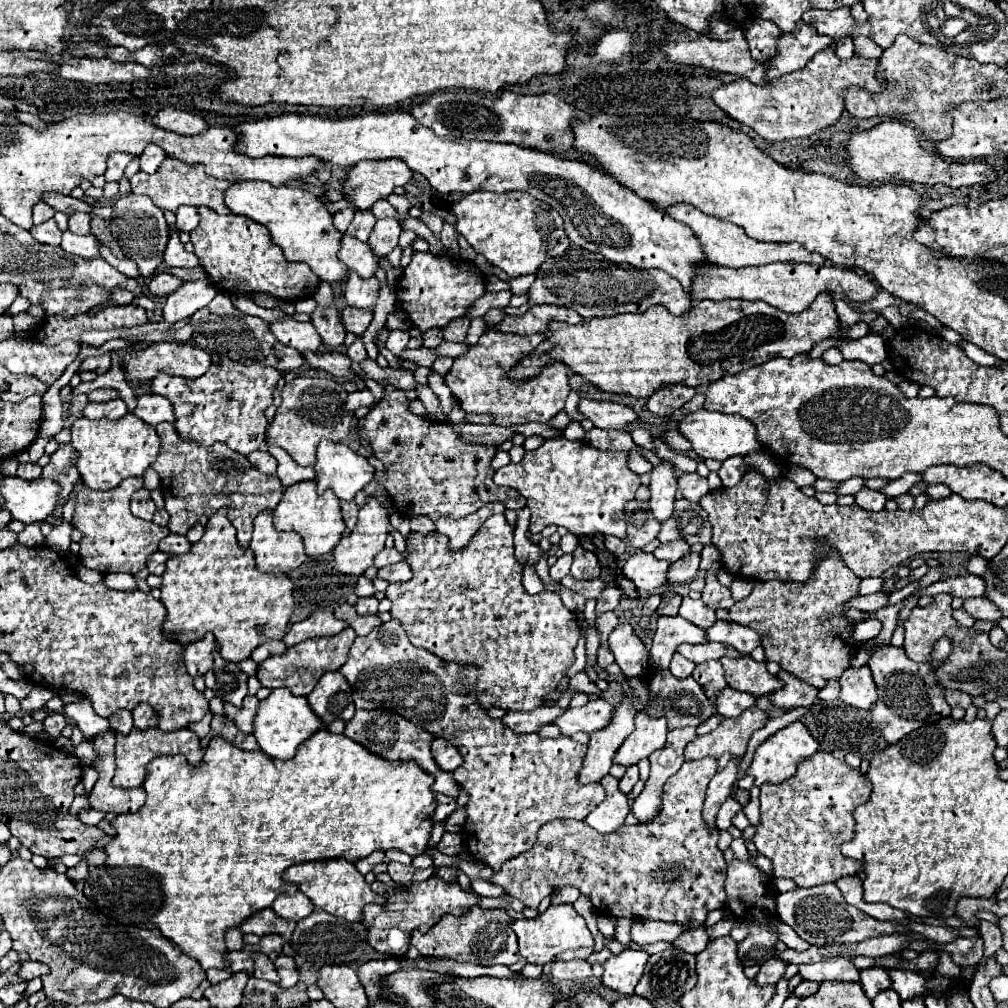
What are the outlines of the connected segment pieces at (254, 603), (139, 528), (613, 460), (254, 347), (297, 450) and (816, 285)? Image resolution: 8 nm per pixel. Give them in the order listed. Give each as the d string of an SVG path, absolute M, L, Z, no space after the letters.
M219 509L213 513L205 525L203 537L191 545L191 551L185 555L171 555L167 561L167 569L163 573L161 583L161 601L167 609L163 631L171 633L175 641L181 645L191 645L205 637L205 633L213 633L219 641L219 653L225 661L239 663L249 659L253 649L265 643L267 639L283 639L289 627L289 617L293 613L293 583L287 575L277 573L261 573L255 567L253 551L241 549L235 539L235 529L227 519L227 509Z
M125 479L111 491L93 491L83 487L75 497L73 527L81 531L81 551L79 559L85 567L95 569L103 575L107 573L131 573L145 569L147 557L157 551L157 543L169 535L167 527L155 525L153 521L143 521L131 515L129 499L133 491L143 487L143 479Z
M565 437L547 439L539 449L527 451L519 463L509 463L497 469L497 477L493 477L495 485L513 487L525 499L531 509L531 527L533 535L541 533L547 525L563 525L569 533L587 535L587 533L603 533L625 539L625 503L635 497L641 481L639 475L627 467L627 453L623 451L599 451L591 447L587 441L569 441Z
M217 293L215 299L209 305L205 305L203 309L199 309L191 317L189 323L195 327L195 335L193 335L195 345L199 345L207 351L217 351L221 357L229 357L243 365L257 363L257 365L273 367L273 369L285 373L285 371L301 369L305 363L305 359L301 357L301 353L297 349L281 345L277 341L277 337L273 337L273 333L269 331L265 321L261 321L259 317L245 315L239 309L235 309L229 295L225 295L225 293Z
M299 377L285 385L281 399L283 405L277 409L275 421L267 429L267 439L283 447L299 465L313 465L317 445L325 437L329 441L341 443L351 431L353 413L343 409L343 385L335 379L309 379Z
M769 263L761 267L743 267L729 269L719 265L701 265L695 271L693 283L693 303L701 299L723 301L723 299L747 299L747 301L765 301L771 307L777 307L785 313L801 313L807 309L819 293L841 295L853 303L871 301L877 295L875 283L867 275L857 275L851 269L835 267L835 265L805 265L805 263Z

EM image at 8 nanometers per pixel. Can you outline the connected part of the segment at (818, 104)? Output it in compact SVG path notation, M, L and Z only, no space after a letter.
M833 49L817 53L809 65L801 71L781 75L767 85L755 85L749 79L737 79L729 85L721 85L713 93L713 101L731 119L755 129L767 141L783 141L793 137L809 137L823 127L833 125L843 113L843 93L852 85L859 85L871 93L877 93L883 83L875 77L877 59L851 57L849 61L837 59Z

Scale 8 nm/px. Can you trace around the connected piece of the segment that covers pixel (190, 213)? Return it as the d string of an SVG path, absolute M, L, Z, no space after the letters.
M183 205L181 209L177 209L175 215L177 215L177 229L179 229L179 231L191 233L191 231L199 225L199 213L197 213L197 207Z

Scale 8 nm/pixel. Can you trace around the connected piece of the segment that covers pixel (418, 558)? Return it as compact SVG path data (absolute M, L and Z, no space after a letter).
M503 515L489 517L473 535L471 543L459 551L449 551L447 537L435 535L409 535L407 563L411 565L413 579L409 583L393 583L387 587L385 597L393 603L391 615L403 623L409 641L415 647L427 649L443 661L475 663L481 671L477 683L477 699L483 709L501 707L509 711L535 709L559 685L565 669L573 663L573 649L579 641L577 615L571 613L557 593L529 595L521 585L523 565L513 555L513 527Z

